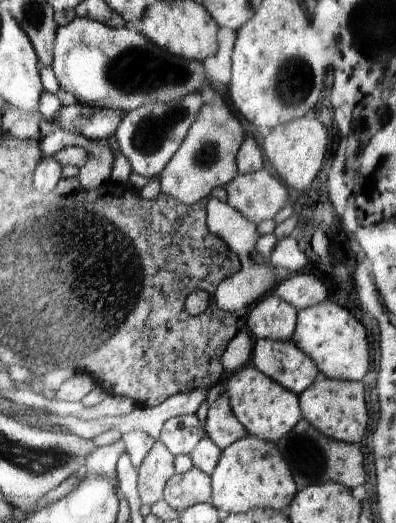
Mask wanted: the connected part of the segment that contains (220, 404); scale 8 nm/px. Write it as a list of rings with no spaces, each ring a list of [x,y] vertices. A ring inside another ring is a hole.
[[[226,392],[219,394],[218,398],[210,404],[204,423],[206,436],[220,449],[236,442],[248,434],[232,412]]]

